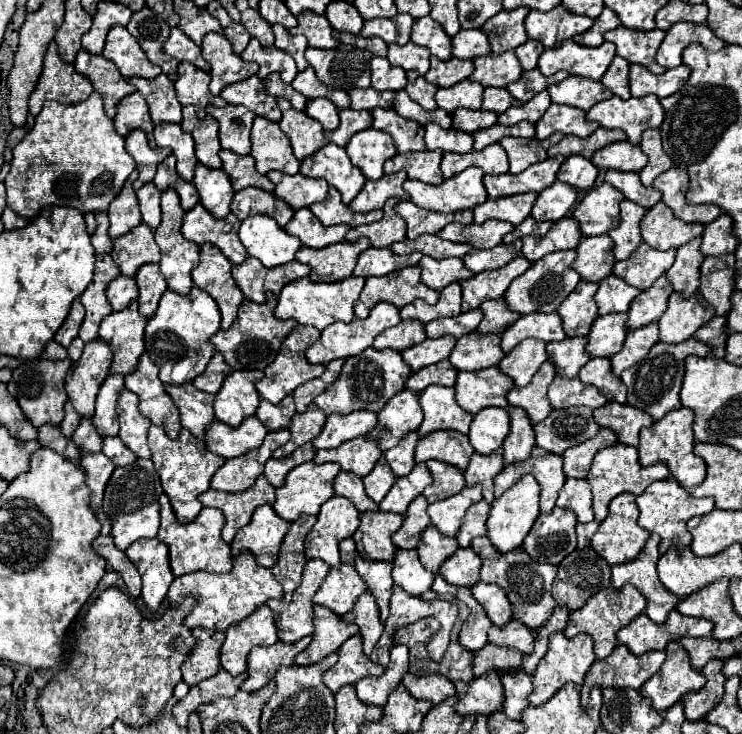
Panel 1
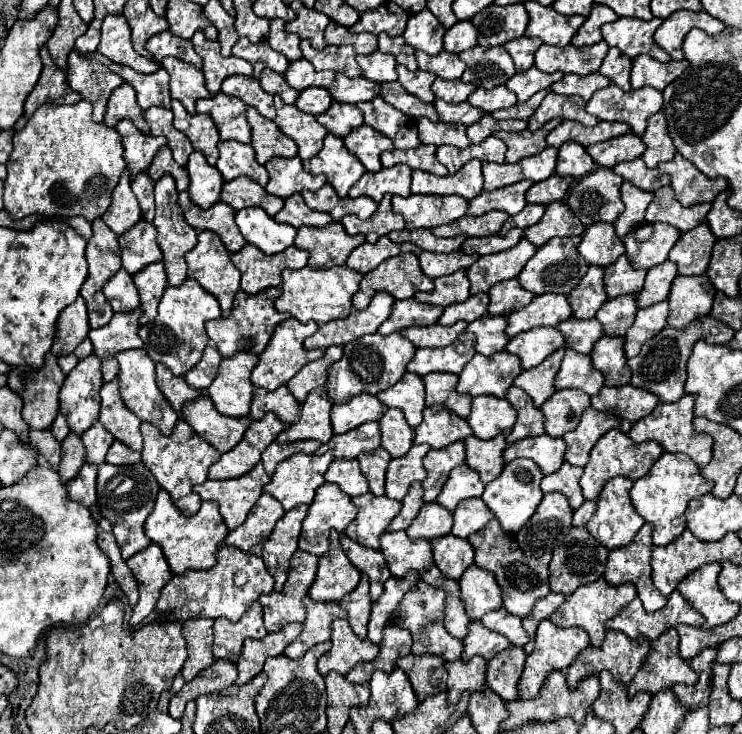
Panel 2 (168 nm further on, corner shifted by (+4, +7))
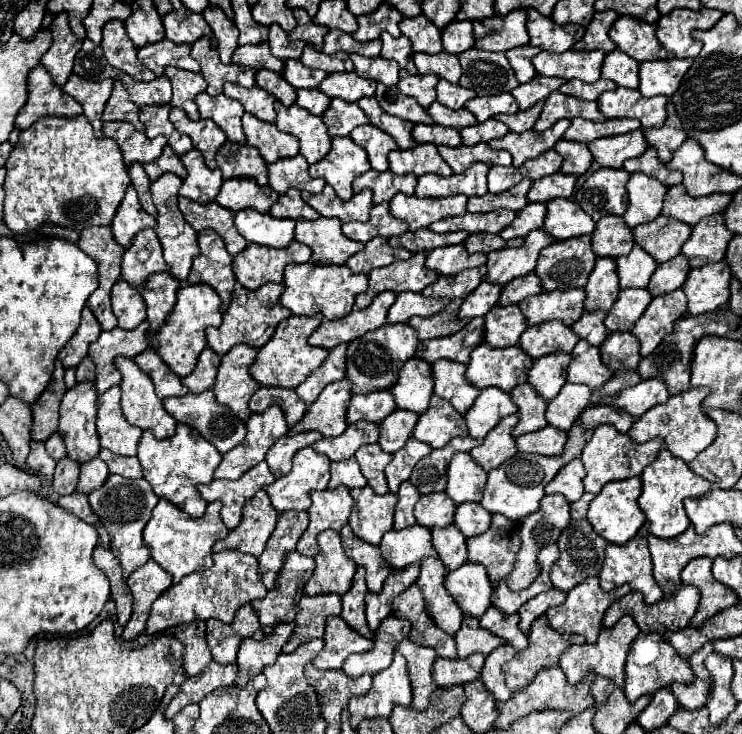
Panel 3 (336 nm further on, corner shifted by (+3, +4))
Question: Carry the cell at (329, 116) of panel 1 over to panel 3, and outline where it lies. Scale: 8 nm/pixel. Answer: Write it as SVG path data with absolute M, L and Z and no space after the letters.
M299 90L297 92L297 104L315 116L323 116L329 102L331 98L325 96L321 90Z

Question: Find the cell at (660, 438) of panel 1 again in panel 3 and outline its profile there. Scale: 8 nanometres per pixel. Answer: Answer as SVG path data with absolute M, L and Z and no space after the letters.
M689 388L681 394L669 396L665 404L657 404L651 410L647 410L641 418L635 420L631 430L627 432L631 440L635 442L649 442L653 438L663 438L665 448L673 454L683 458L685 462L691 462L699 452L703 452L713 440L715 440L715 422L707 416L703 408L703 400L711 394L709 388Z

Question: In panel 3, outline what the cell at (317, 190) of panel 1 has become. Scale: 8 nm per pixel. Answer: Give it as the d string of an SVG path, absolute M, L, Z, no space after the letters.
M301 154L273 162L273 164L269 164L269 186L279 194L285 194L289 188L307 190L311 194L321 192L325 186L325 180L311 178L307 168L309 168L309 164Z

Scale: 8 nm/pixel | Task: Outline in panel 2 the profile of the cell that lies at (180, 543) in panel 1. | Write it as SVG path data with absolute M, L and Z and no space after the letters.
M160 489L156 497L156 505L152 513L146 519L146 535L158 543L164 551L164 557L172 569L172 573L184 573L186 569L210 569L216 563L216 551L220 543L228 535L228 527L224 525L220 513L218 513L218 503L216 501L202 501L202 507L196 515L184 517L176 505L172 503L170 495Z

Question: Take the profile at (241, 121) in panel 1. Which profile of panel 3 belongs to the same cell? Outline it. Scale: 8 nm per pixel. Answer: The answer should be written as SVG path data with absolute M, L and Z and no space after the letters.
M207 92L199 94L195 98L197 106L199 106L199 112L201 112L201 118L209 118L213 120L223 132L225 136L231 140L231 142L237 142L237 144L245 144L245 134L243 134L243 128L241 128L241 116L245 114L241 102L237 100L231 100L227 98L225 94L219 94L219 96L209 96Z

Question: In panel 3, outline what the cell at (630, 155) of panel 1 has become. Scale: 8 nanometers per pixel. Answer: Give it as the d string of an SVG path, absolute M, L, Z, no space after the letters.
M641 130L627 132L623 136L609 136L589 142L593 158L605 168L623 168L623 162L635 158L647 150L647 140Z

